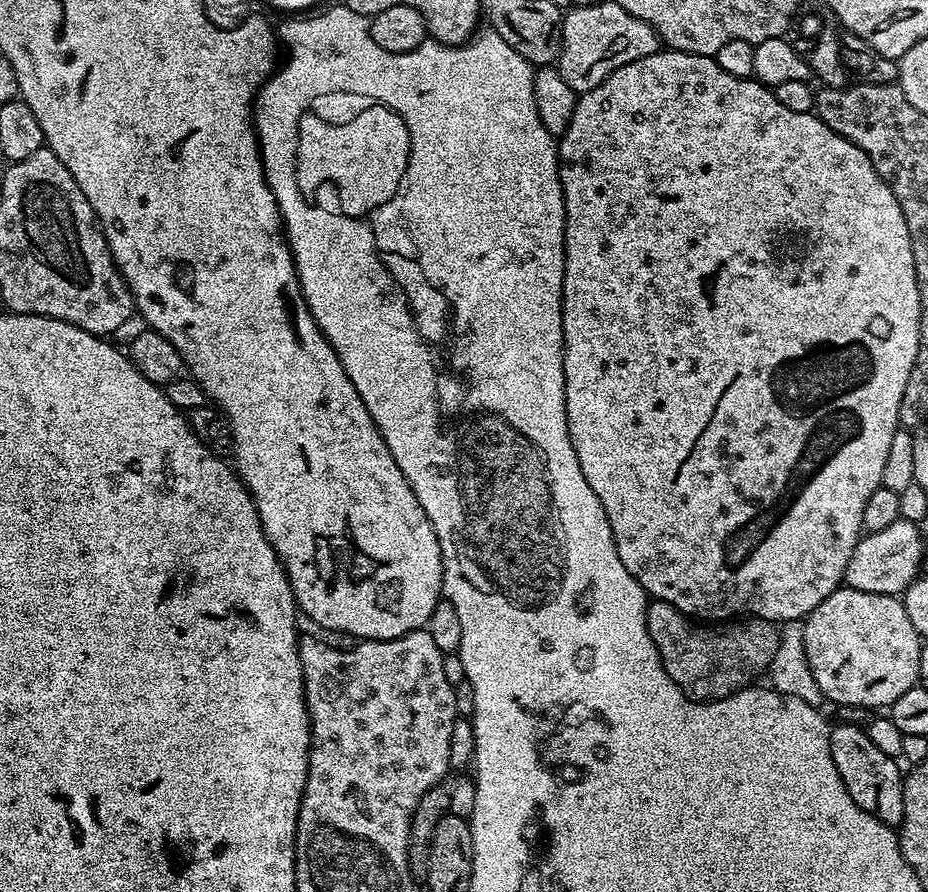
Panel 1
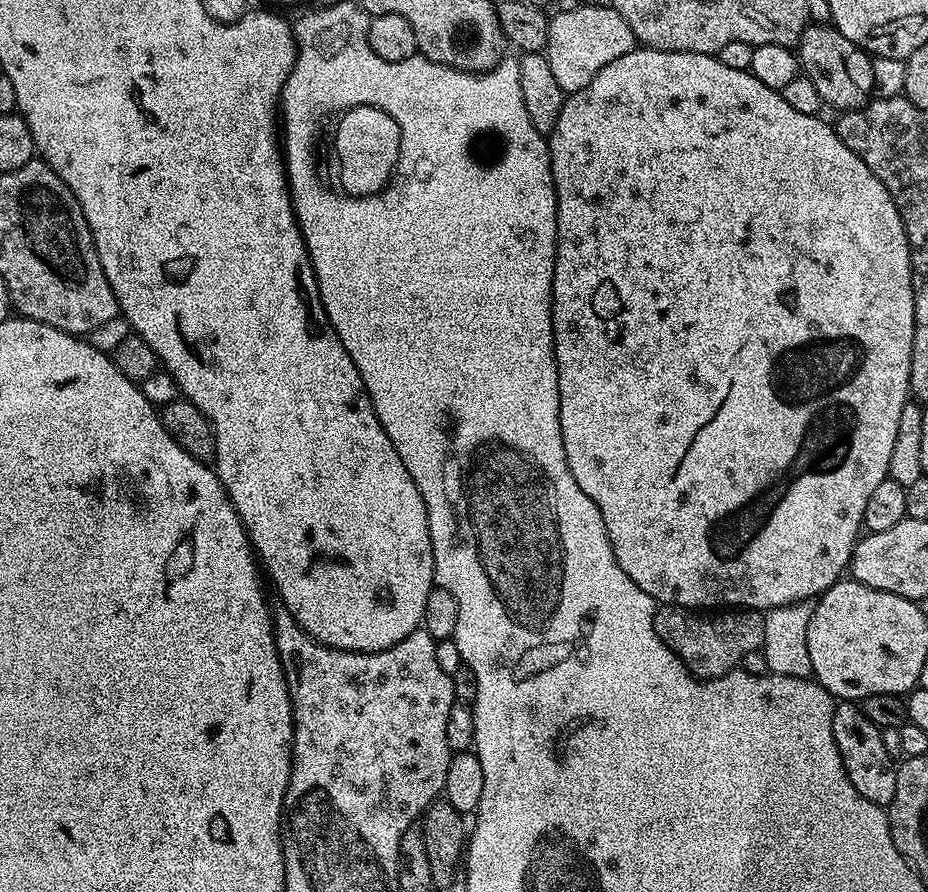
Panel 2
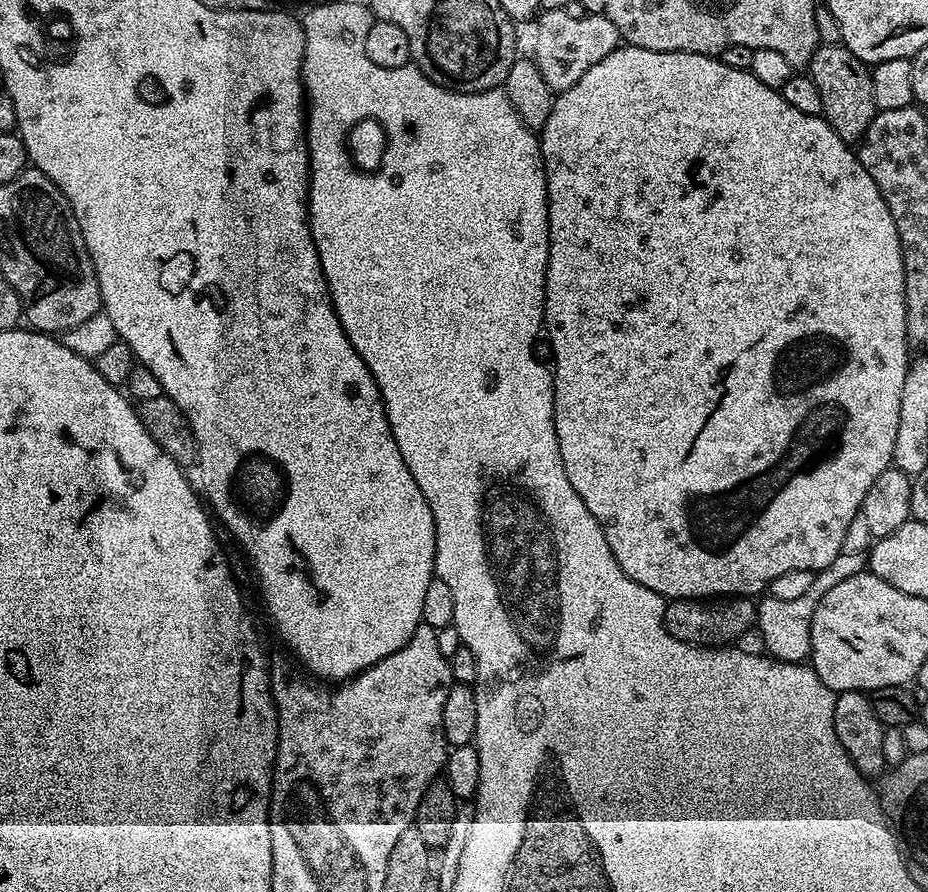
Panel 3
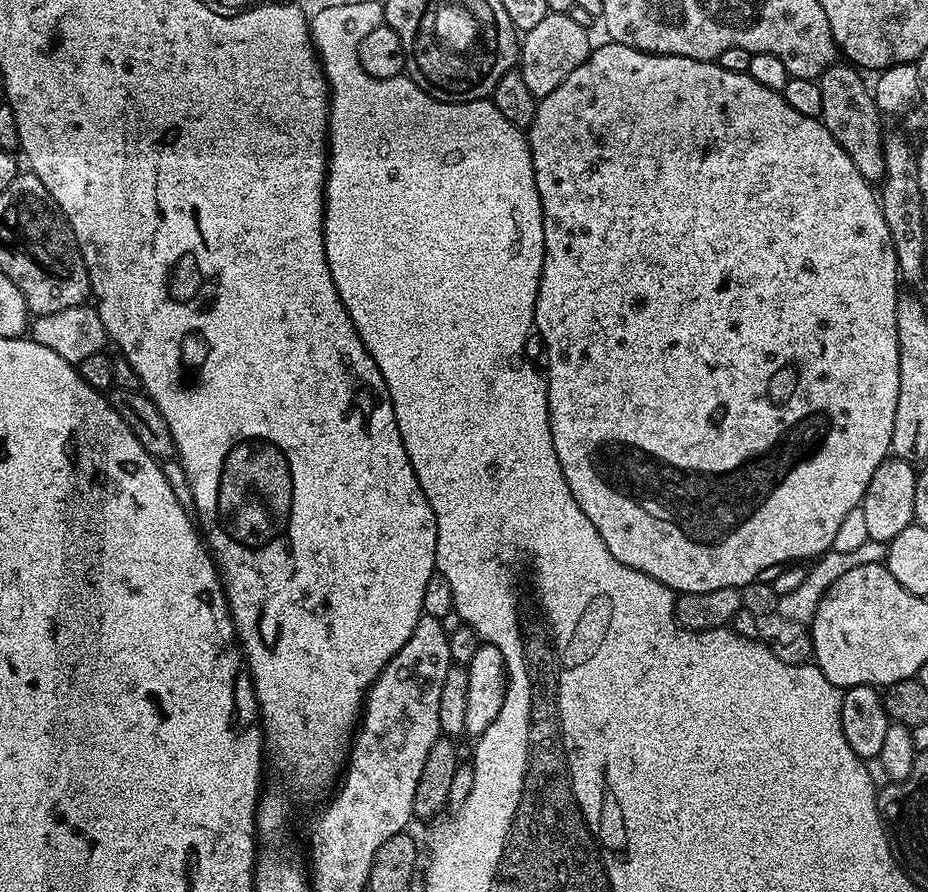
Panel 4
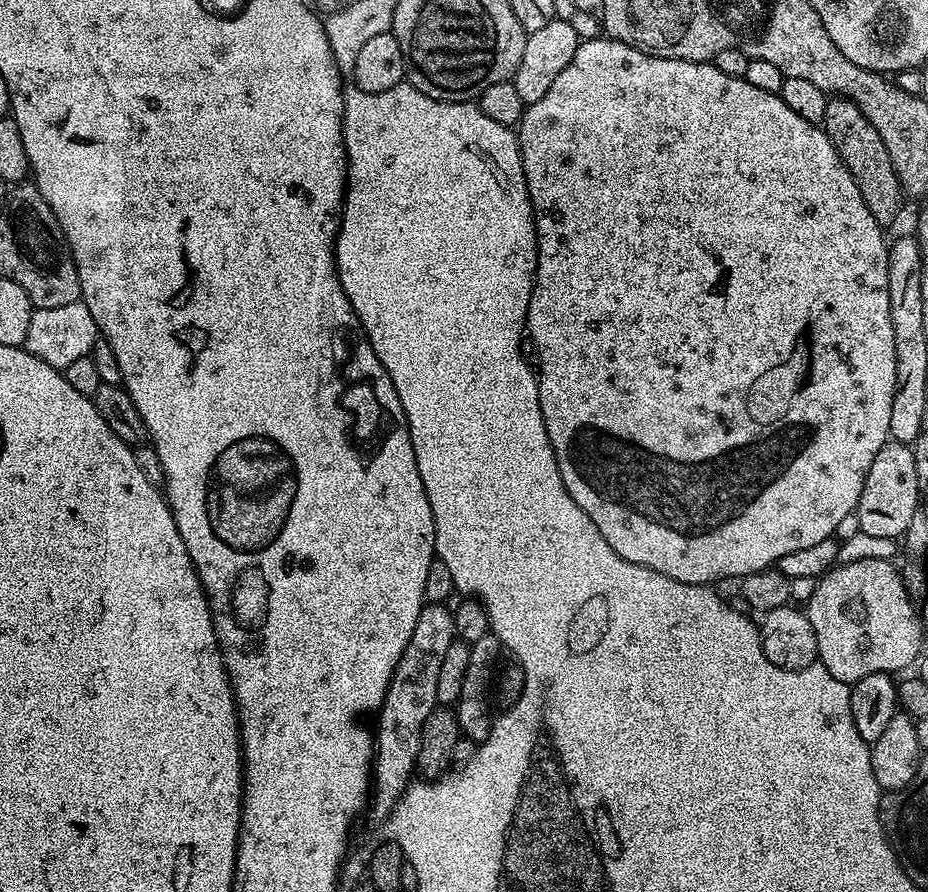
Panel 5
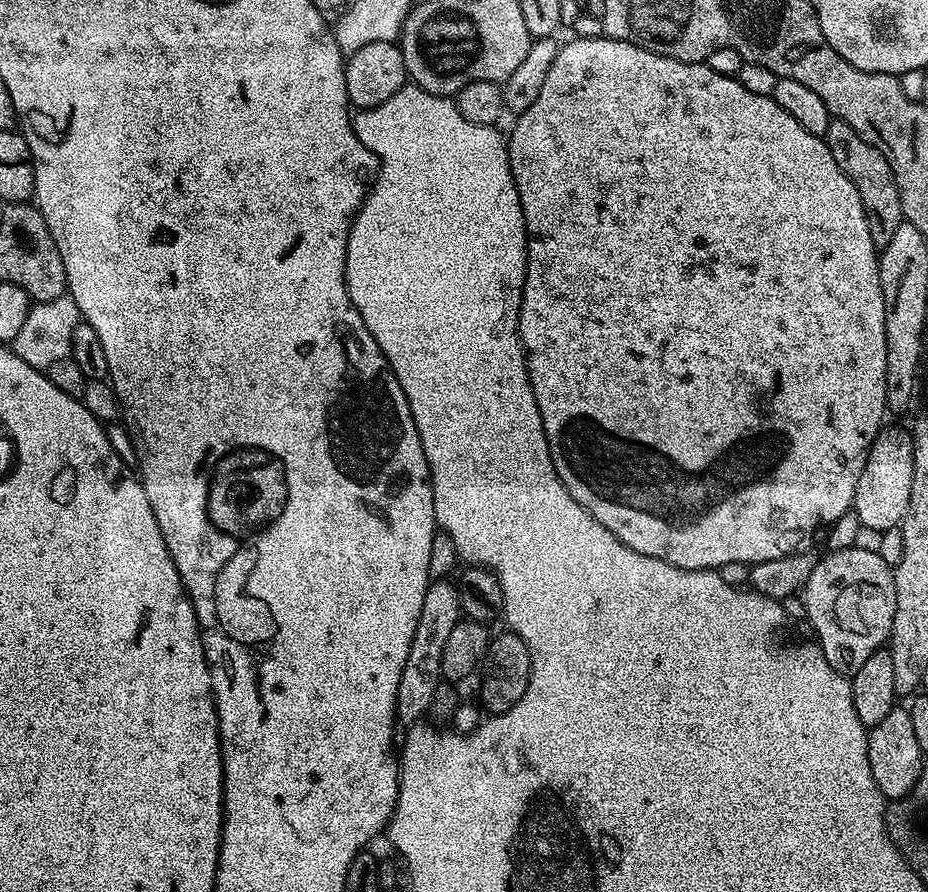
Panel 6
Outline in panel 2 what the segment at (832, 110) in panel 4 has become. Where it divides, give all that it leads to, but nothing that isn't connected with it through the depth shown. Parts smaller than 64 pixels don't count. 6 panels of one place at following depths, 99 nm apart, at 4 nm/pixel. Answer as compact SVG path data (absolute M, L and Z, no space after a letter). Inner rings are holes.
M809 23L798 45L798 55L802 74L814 82L822 102L837 113L853 112L867 104L874 92L873 57L860 48L850 38L843 36L831 23Z

